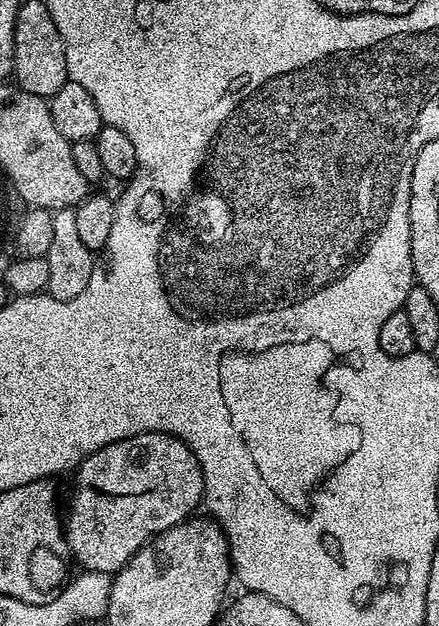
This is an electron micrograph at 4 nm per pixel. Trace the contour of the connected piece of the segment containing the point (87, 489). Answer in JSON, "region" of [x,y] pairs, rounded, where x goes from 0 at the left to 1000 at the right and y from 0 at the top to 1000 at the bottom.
{"region":[[[326,692],[323,695],[289,698],[269,708],[251,708],[241,714],[214,720],[214,727],[191,732],[191,738],[173,744],[169,760],[173,760],[173,783],[166,784],[164,796],[155,800],[155,813],[150,807],[155,882],[169,891],[171,901],[173,896],[182,901],[180,907],[185,911],[205,914],[241,914],[262,919],[278,906],[287,906],[287,899],[296,899],[296,893],[305,885],[346,859],[378,850],[387,842],[412,839],[415,834],[431,831],[453,815],[446,812],[458,812],[465,799],[465,760],[442,720],[433,720],[433,714],[412,698],[390,698],[385,692]]]}

